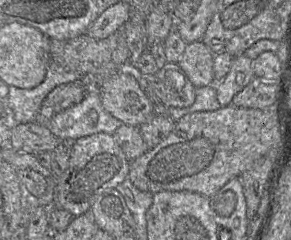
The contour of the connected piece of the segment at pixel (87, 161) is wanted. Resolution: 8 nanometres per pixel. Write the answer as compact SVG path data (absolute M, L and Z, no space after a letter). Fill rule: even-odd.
M96 133L76 139L71 144L67 169L58 178L53 206L70 212L73 217L89 212L93 202L106 189L116 188L128 176L130 161L126 158L113 134Z

